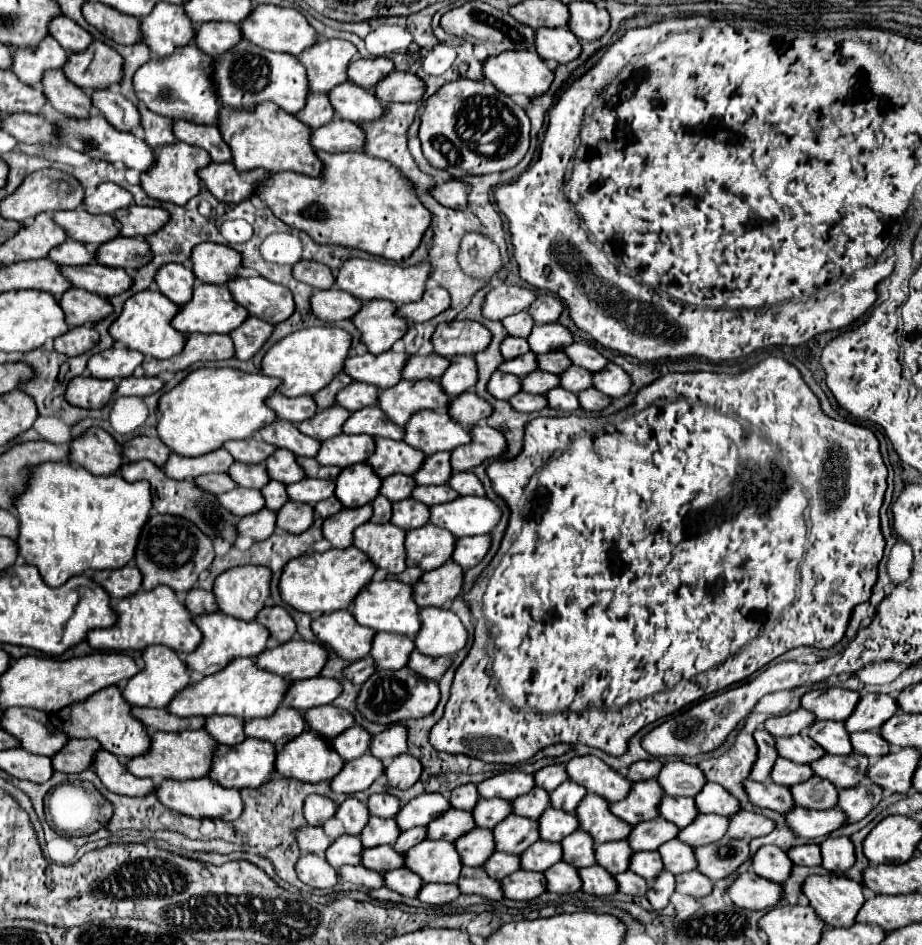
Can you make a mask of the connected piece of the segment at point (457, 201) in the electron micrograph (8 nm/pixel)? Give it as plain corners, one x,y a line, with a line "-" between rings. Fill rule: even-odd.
449,180
443,184
437,184
433,188
433,196
443,204
453,210
463,210
469,198
469,188
461,180

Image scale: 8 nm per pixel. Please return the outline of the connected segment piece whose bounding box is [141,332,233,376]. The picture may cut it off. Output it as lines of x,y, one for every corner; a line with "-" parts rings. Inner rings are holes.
187,334
185,348
167,360
145,358
141,368
145,376
157,376
159,372
177,372
187,368
193,362
207,362
207,360
227,360
233,358
231,338
227,334

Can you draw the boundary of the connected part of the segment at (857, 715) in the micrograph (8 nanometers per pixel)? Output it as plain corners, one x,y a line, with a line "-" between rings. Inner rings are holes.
865,694
855,712
845,720
847,732
879,730
897,712
897,702
887,694

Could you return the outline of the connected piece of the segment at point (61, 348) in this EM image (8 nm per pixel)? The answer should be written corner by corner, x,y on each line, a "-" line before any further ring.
77,326
63,336
55,338
55,350
67,356
79,356
91,350
99,342
99,334
93,326

